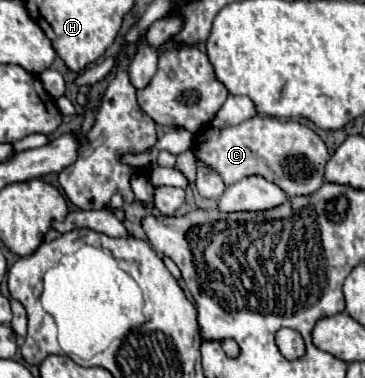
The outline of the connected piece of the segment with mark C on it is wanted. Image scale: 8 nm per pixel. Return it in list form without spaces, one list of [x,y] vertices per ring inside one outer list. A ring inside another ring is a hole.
[[[265,115],[225,129],[205,125],[195,135],[193,155],[197,161],[219,173],[225,185],[233,185],[249,175],[259,175],[281,187],[289,197],[315,193],[323,185],[325,163],[329,161],[325,143],[307,125]]]

